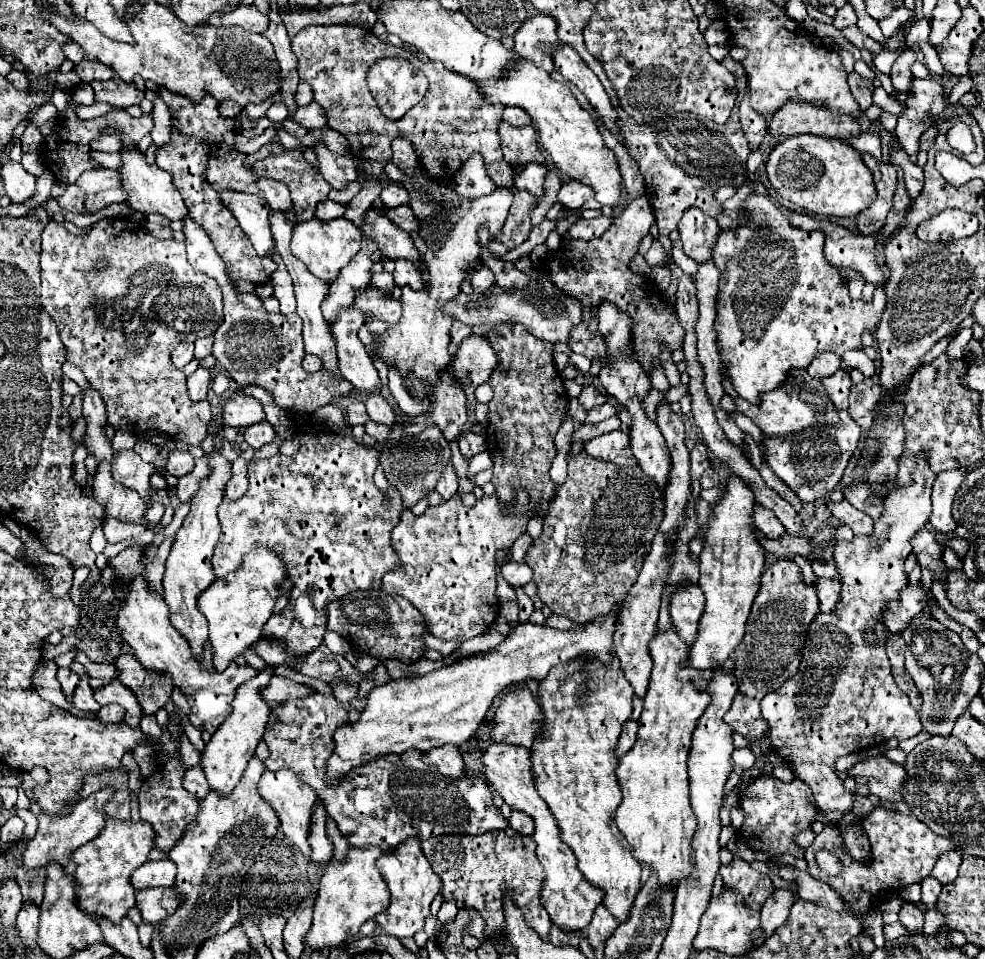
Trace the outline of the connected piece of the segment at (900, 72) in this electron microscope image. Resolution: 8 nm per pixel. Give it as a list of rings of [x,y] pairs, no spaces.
[[[906,49],[902,55],[898,55],[898,59],[894,61],[892,65],[892,71],[890,71],[890,81],[892,81],[892,87],[900,93],[908,91],[908,83],[912,81],[912,71],[910,71],[910,65],[916,61],[916,53],[912,49]]]

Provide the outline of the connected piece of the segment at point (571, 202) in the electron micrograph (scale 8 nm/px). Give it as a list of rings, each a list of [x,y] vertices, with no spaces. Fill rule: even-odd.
[[[572,179],[564,181],[564,183],[562,183],[562,189],[560,189],[560,193],[558,193],[558,201],[560,201],[564,207],[568,207],[568,209],[580,207],[580,205],[582,205],[586,199],[590,199],[590,197],[594,197],[592,187],[584,185],[584,183],[580,183],[580,181],[572,181]]]

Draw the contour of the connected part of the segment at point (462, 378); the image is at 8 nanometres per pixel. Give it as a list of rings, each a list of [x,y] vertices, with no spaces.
[[[470,335],[460,343],[458,351],[454,353],[450,375],[456,377],[460,387],[482,385],[490,379],[494,367],[496,353],[492,351],[492,345],[480,335]]]

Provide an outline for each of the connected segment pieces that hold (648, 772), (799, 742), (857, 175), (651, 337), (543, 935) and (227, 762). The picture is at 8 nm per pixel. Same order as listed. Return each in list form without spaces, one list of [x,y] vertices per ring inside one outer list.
[[[674,627],[666,631],[658,629],[648,649],[654,663],[650,685],[644,697],[644,711],[638,719],[638,739],[616,769],[624,797],[614,817],[616,827],[632,845],[632,855],[658,875],[662,889],[676,889],[680,881],[696,877],[690,861],[692,837],[698,823],[690,807],[688,753],[698,719],[710,705],[708,681],[712,679],[712,671],[682,665],[688,657],[688,645],[676,635]]]
[[[924,451],[916,455],[916,469],[912,473],[912,483],[898,487],[884,499],[884,511],[878,521],[874,521],[872,535],[854,535],[852,541],[842,541],[834,545],[834,561],[838,573],[842,577],[842,599],[840,607],[836,607],[836,615],[818,613],[812,627],[806,635],[804,659],[800,663],[800,671],[784,683],[778,691],[768,693],[762,701],[762,717],[768,719],[770,731],[768,737],[776,749],[776,753],[796,769],[796,775],[812,789],[814,801],[822,811],[850,811],[854,799],[844,791],[842,781],[836,777],[834,763],[840,755],[856,753],[860,747],[876,746],[891,738],[898,741],[910,739],[922,731],[920,719],[916,719],[916,709],[910,705],[906,693],[898,689],[894,677],[890,673],[888,655],[884,643],[888,639],[888,629],[884,627],[882,611],[888,601],[898,599],[898,591],[906,585],[904,573],[904,557],[912,553],[912,537],[926,525],[928,515],[932,511],[930,491],[936,479],[936,473],[928,469],[928,457]]]
[[[818,135],[786,139],[770,151],[766,173],[784,199],[820,217],[854,217],[876,199],[874,179],[862,155],[848,143],[840,143],[840,139],[822,139]]]
[[[642,195],[640,199],[632,201],[628,207],[624,207],[616,217],[612,227],[594,241],[574,241],[570,235],[562,237],[564,247],[558,251],[548,251],[544,269],[548,271],[548,279],[556,289],[560,289],[564,295],[574,297],[582,305],[582,323],[574,325],[570,331],[570,349],[574,353],[580,353],[588,357],[590,361],[598,361],[602,367],[610,363],[608,359],[608,349],[604,345],[604,337],[600,333],[592,333],[588,329],[592,311],[598,309],[602,301],[610,301],[618,307],[618,311],[626,313],[632,317],[632,351],[638,359],[638,363],[644,367],[646,373],[650,373],[654,367],[662,367],[662,349],[666,347],[668,351],[682,349],[684,345],[684,329],[678,321],[678,315],[674,309],[670,309],[668,301],[662,299],[658,287],[654,285],[652,279],[640,277],[630,271],[628,263],[632,257],[638,253],[638,245],[642,237],[648,235],[650,227],[654,223],[654,211],[652,205],[648,203],[648,197]]]
[[[488,831],[480,837],[470,835],[438,835],[436,839],[422,841],[422,851],[434,869],[442,877],[442,899],[454,901],[458,909],[476,909],[486,927],[484,939],[494,935],[504,937],[504,897],[510,895],[514,905],[524,913],[524,919],[540,939],[550,939],[550,919],[540,903],[542,867],[536,857],[536,843],[532,837],[512,839],[504,831]]]
[[[266,667],[254,679],[246,681],[238,689],[236,699],[232,703],[230,717],[218,727],[218,731],[212,735],[212,739],[206,743],[206,747],[202,751],[200,767],[206,775],[206,781],[208,781],[210,789],[220,793],[220,795],[230,795],[232,789],[240,783],[240,777],[242,777],[250,757],[254,755],[254,749],[256,749],[258,741],[264,735],[266,721],[268,721],[268,715],[270,715],[270,707],[260,697],[260,689],[270,681],[270,677],[272,677],[272,667]]]

